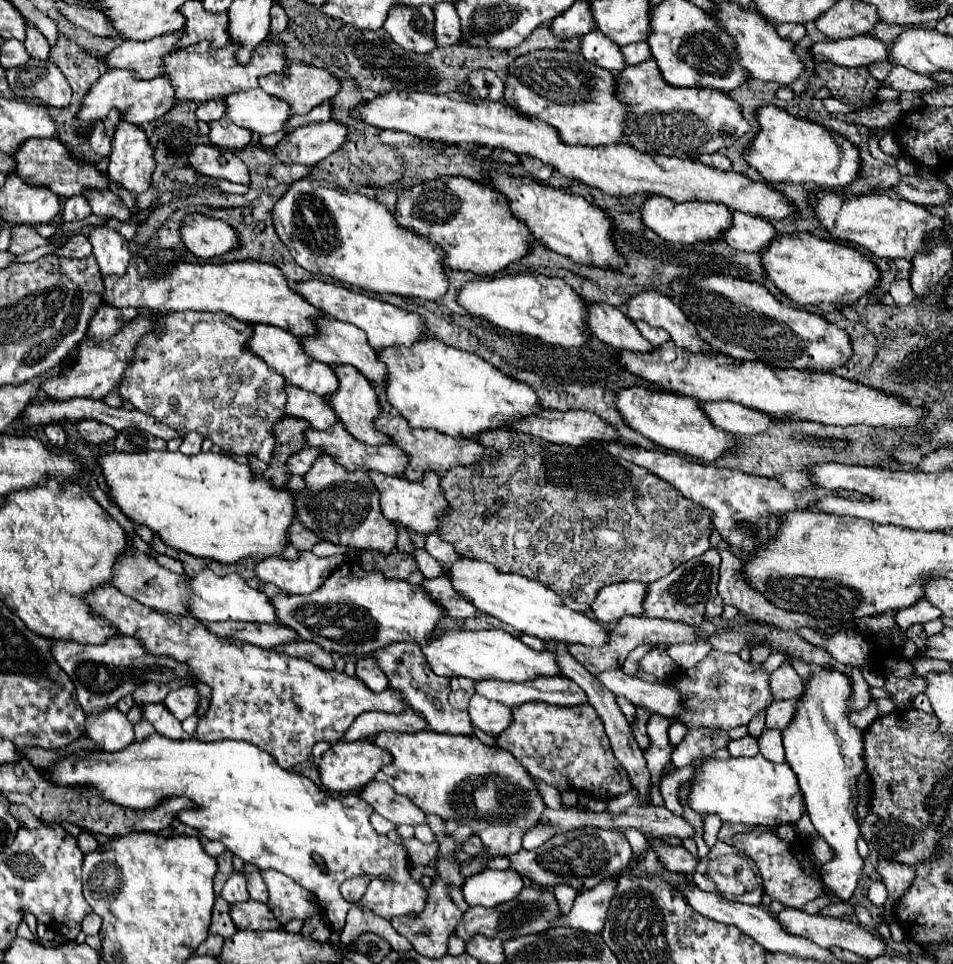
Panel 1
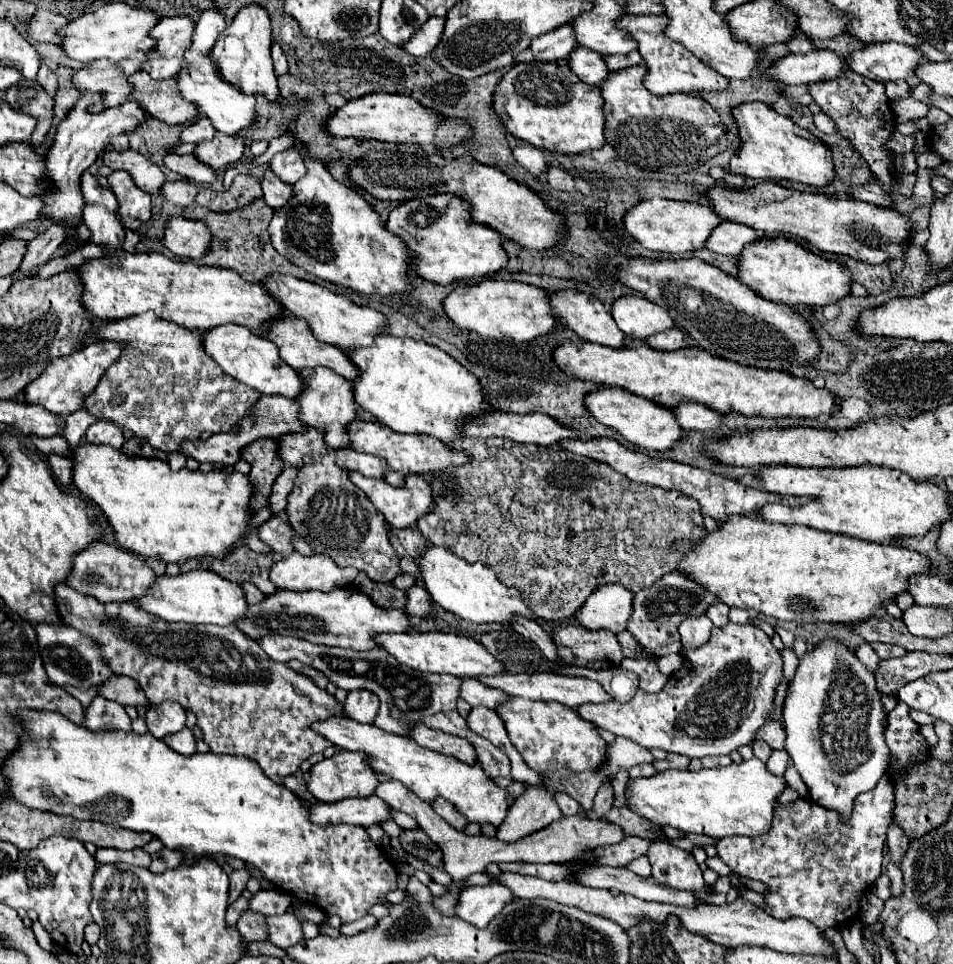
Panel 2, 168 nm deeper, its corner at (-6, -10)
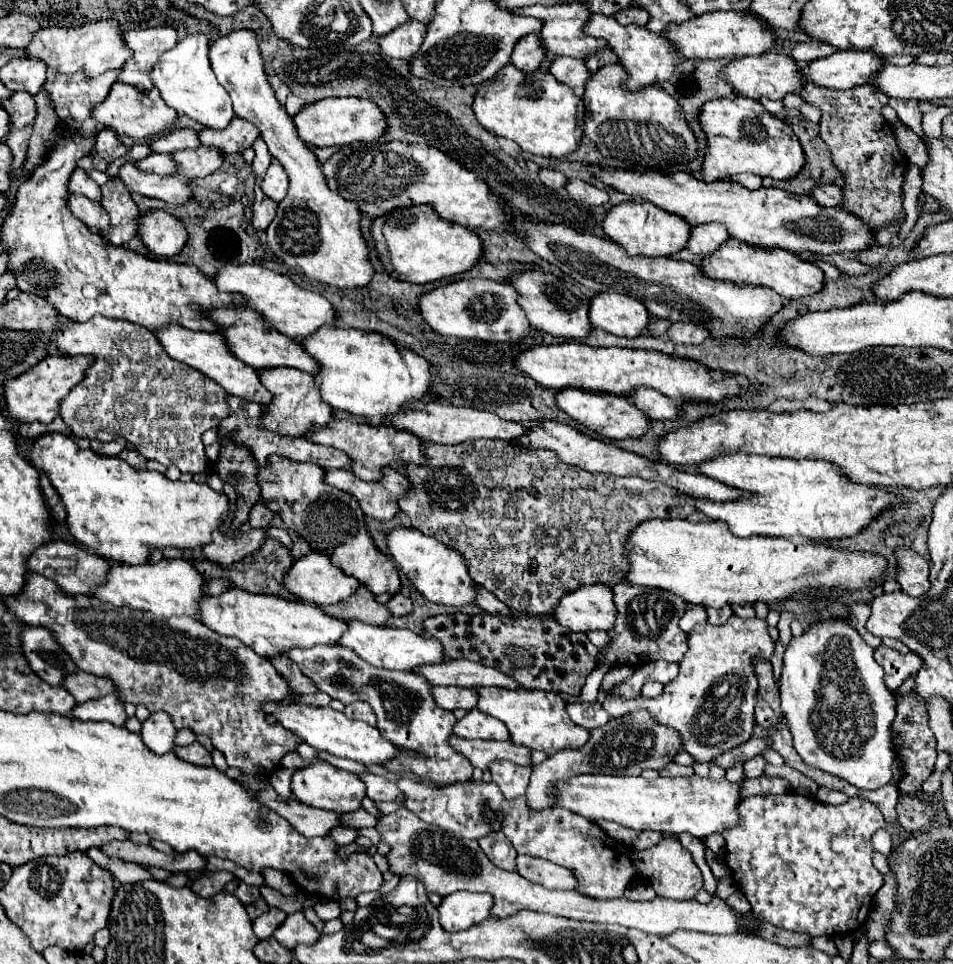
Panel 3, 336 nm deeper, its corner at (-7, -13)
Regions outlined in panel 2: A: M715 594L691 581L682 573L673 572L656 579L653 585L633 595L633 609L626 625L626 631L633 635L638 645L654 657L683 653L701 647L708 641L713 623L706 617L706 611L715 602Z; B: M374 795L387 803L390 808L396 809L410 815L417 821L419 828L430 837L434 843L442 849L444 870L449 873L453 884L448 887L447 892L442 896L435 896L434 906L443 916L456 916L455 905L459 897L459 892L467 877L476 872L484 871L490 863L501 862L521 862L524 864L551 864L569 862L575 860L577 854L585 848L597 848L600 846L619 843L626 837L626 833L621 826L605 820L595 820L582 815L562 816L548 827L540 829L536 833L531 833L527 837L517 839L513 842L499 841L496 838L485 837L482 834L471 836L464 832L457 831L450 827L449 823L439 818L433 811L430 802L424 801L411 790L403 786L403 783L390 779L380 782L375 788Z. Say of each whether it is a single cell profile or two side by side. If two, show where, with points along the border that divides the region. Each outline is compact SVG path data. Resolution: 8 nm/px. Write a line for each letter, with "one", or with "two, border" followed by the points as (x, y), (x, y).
A: two, border (705, 614), (687, 618), (678, 626), (679, 642), (683, 650)
B: one

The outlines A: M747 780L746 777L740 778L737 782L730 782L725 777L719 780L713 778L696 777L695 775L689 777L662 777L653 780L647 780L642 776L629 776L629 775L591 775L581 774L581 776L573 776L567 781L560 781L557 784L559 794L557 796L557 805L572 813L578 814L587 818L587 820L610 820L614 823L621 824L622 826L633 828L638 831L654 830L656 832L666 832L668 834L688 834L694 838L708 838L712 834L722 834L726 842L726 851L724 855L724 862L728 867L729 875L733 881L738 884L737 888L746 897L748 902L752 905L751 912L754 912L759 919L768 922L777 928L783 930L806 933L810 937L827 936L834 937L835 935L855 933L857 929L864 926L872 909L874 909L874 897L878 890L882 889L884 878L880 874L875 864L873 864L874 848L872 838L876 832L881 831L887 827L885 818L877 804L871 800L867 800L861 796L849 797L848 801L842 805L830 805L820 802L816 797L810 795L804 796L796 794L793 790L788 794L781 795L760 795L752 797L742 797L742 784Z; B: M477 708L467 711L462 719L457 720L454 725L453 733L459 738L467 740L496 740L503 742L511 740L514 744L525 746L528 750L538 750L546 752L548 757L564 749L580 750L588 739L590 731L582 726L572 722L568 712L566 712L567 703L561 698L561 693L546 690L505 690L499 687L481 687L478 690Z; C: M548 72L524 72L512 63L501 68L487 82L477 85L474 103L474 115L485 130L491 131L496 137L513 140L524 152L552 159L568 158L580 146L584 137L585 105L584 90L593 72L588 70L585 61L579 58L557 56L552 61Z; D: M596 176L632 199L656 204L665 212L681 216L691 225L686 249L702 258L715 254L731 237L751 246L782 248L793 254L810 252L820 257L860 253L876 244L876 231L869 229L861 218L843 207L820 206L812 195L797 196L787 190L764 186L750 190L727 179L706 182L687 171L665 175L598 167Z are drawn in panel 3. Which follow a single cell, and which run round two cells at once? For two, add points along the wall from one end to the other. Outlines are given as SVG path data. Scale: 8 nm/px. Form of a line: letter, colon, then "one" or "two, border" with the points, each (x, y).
A: two, border (743, 797), (738, 804), (737, 823), (726, 829), (723, 834)
B: two, border (476, 708), (499, 719), (505, 725), (511, 739)
C: two, border (548, 71), (564, 84), (580, 97)
D: two, border (691, 227), (701, 223), (721, 222), (731, 236)

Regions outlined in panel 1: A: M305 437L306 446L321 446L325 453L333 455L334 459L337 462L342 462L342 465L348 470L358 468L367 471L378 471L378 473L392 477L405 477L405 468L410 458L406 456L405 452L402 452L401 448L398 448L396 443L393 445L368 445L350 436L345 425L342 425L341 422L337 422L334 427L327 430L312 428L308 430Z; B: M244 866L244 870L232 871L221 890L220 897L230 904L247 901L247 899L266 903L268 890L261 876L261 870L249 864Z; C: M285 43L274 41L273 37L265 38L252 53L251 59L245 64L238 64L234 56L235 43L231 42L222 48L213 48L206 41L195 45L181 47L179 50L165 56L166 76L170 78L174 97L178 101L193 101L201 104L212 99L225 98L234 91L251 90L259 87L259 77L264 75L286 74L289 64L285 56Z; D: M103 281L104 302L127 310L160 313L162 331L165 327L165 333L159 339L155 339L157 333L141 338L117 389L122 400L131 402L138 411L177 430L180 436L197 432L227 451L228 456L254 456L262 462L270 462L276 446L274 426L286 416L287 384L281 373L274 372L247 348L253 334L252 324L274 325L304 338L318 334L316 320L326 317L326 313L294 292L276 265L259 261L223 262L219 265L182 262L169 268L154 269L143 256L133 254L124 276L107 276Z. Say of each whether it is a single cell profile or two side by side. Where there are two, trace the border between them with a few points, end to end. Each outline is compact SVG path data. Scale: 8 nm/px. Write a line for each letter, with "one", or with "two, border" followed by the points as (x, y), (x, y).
A: one
B: two, border (245, 869), (246, 888), (250, 898)
C: one
D: two, border (161, 315), (168, 311), (186, 309), (211, 312), (221, 311), (251, 324)

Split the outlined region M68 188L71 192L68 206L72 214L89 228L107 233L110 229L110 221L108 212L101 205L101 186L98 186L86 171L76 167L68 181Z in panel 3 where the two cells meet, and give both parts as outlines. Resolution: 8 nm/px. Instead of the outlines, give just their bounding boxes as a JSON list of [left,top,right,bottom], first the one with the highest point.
[[68,167,101,203],[68,194,110,233]]

